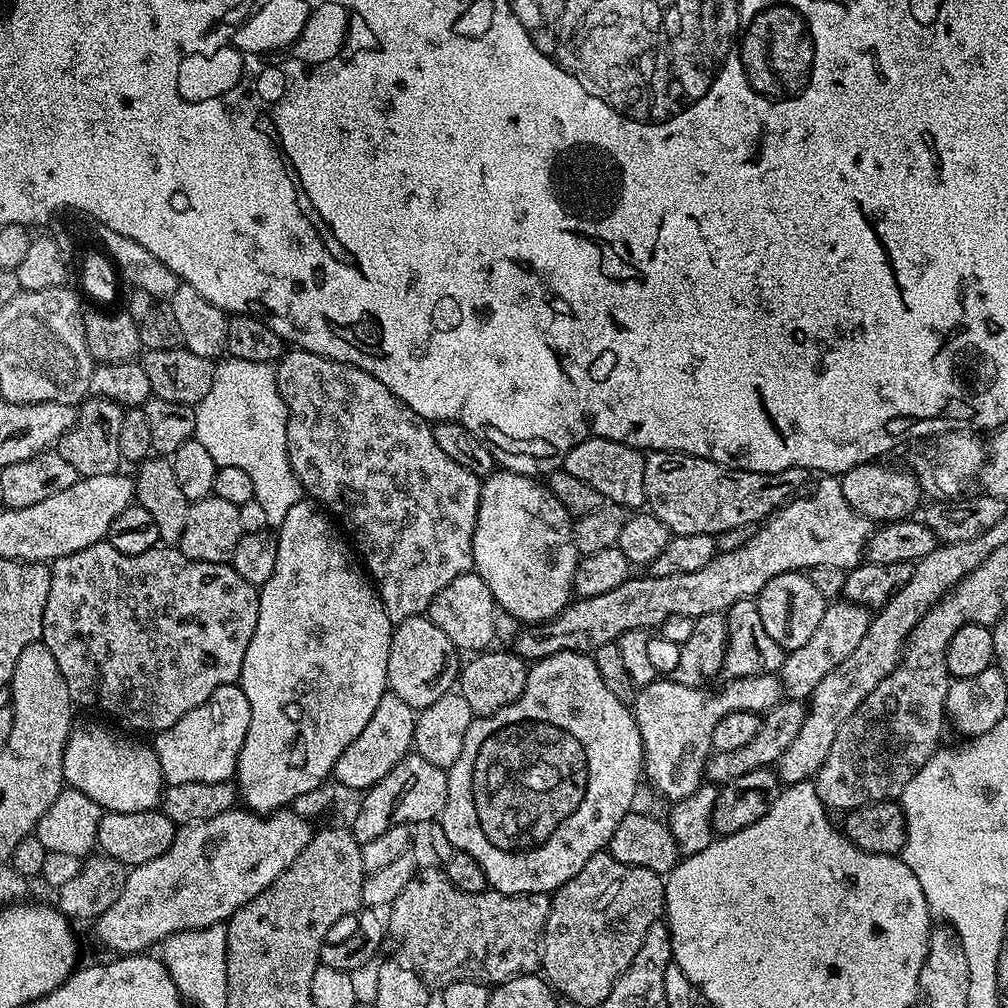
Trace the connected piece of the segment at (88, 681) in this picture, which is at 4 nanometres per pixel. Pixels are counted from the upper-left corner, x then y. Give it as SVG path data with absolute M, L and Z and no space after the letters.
M102 539L96 544L86 546L82 550L74 550L74 554L66 554L60 556L57 560L51 561L50 567L50 594L46 598L46 606L44 607L44 617L42 618L42 642L50 650L50 654L54 654L54 659L58 662L58 670L62 670L62 678L66 678L66 686L72 695L73 705L84 708L101 708L104 712L109 712L112 716L117 716L124 724L129 724L132 728L137 728L140 732L149 732L155 734L157 732L165 732L170 726L174 726L174 722L178 722L178 718L182 718L182 714L190 714L190 710L194 710L194 706L202 706L202 702L206 702L206 698L210 698L210 694L214 694L214 690L218 690L227 684L235 684L239 681L240 671L242 670L242 662L246 658L246 646L250 646L250 638L254 638L254 630L258 626L258 606L260 605L260 593L257 585L246 582L246 578L242 578L242 574L238 574L238 570L232 568L231 563L219 564L218 562L198 562L186 558L176 546L157 546L146 550L142 554L122 554L122 550L114 550L114 546L109 544L107 539Z

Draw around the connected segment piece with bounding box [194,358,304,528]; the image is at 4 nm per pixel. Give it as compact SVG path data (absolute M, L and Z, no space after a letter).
M242 358L221 359L216 364L214 386L210 386L206 398L202 398L195 405L194 439L209 451L210 458L214 459L217 467L237 466L250 475L255 499L265 511L268 525L272 528L278 528L290 512L290 507L296 505L304 496L303 488L289 462L287 425L288 411L278 390L275 367L262 362L246 362Z

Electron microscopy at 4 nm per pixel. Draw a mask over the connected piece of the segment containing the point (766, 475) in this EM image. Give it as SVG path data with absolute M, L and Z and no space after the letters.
M648 452L644 465L647 507L668 527L669 533L678 536L706 534L719 537L720 532L732 532L747 524L759 525L789 503L810 477L807 468L747 472L685 452Z

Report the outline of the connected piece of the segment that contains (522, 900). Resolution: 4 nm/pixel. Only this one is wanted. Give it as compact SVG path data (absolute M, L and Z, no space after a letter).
M442 870L421 871L387 909L386 932L391 943L393 940L409 956L411 967L430 986L453 984L459 980L477 980L480 984L495 986L515 976L531 976L541 967L540 939L544 936L551 905L551 895L546 892L535 892L533 896L507 896L491 890L470 894L458 890Z

